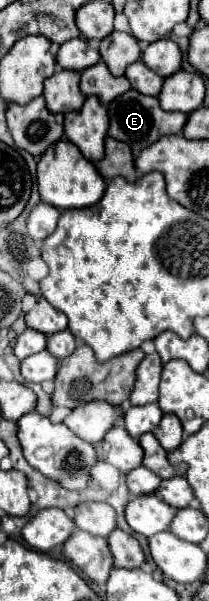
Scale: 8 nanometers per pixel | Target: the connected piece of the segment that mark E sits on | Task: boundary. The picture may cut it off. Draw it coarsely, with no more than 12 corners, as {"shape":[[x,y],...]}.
{"shape":[[137,90],[109,104],[109,136],[139,154],[179,134],[187,114]]}

